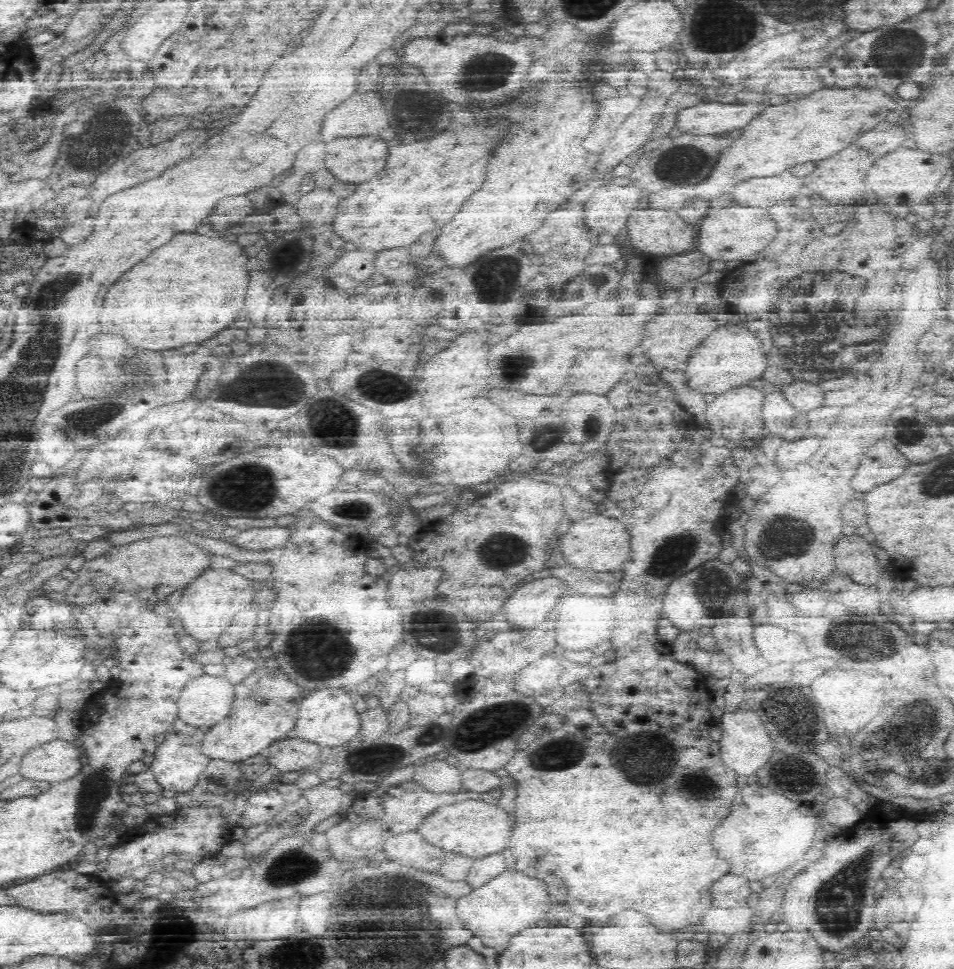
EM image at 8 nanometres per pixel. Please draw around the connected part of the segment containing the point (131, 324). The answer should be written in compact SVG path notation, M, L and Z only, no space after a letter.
M190 232L176 234L110 286L102 306L102 324L142 350L164 352L201 345L226 330L244 308L250 261L241 241L234 244Z

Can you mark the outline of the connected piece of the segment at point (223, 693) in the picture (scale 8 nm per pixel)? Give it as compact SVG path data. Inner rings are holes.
M202 674L188 682L186 690L182 690L178 717L182 718L180 722L190 722L196 726L214 726L230 714L232 704L234 684L218 676Z

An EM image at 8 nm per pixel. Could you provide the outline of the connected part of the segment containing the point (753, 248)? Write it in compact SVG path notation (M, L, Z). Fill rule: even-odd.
M732 206L728 210L708 212L696 236L696 250L716 260L742 260L750 254L757 255L764 249L764 246L774 238L774 234L777 234L776 230L774 220L764 210L752 206Z

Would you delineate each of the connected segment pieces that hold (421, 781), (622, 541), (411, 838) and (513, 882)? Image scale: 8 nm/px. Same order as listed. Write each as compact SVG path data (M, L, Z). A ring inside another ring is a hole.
M442 756L420 763L413 780L420 786L426 786L426 790L435 793L458 792L462 788L460 770L446 763Z
M588 516L578 522L574 522L568 532L560 540L560 552L564 554L553 554L554 559L564 558L568 564L578 568L592 568L596 572L616 570L622 566L630 554L630 538L620 522L614 522L610 518L602 516Z
M406 832L390 838L384 846L384 852L388 860L411 869L418 868L422 872L438 872L438 868L444 862L444 852L428 846L414 832Z
M502 872L494 880L486 882L486 886L480 886L472 890L468 896L460 898L456 902L456 916L460 918L466 930L470 930L474 936L482 940L484 946L496 948L498 952L502 952L506 950L506 942L514 934L518 934L518 930L548 919L542 918L544 912L552 910L552 906L548 906L548 900L554 900L554 898L548 898L548 896L546 886L542 882L526 878L520 872Z

